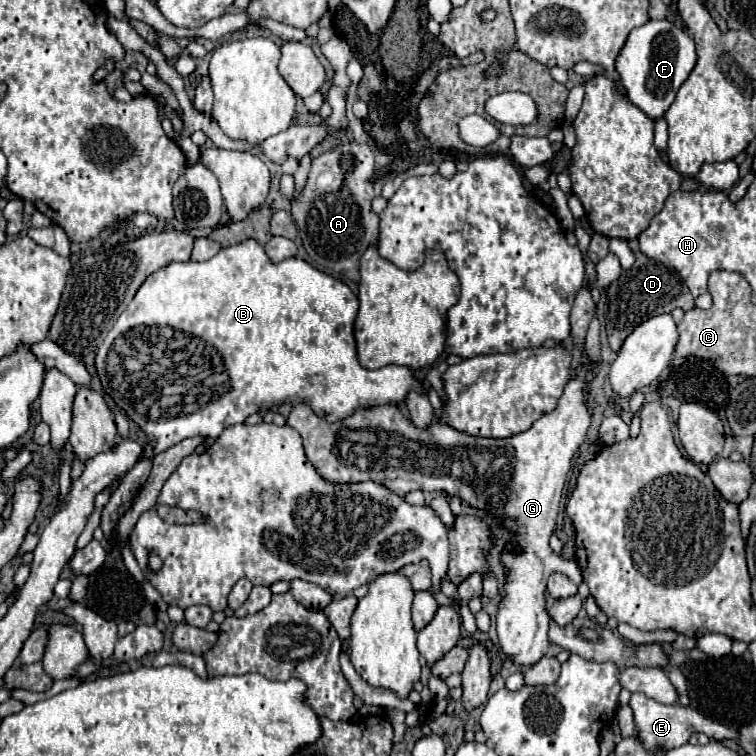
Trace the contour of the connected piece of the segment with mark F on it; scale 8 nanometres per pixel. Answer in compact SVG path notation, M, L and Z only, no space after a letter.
M647 21L629 33L623 51L617 57L617 73L627 89L627 97L651 119L663 117L675 99L677 89L689 77L697 63L695 41L669 21Z

